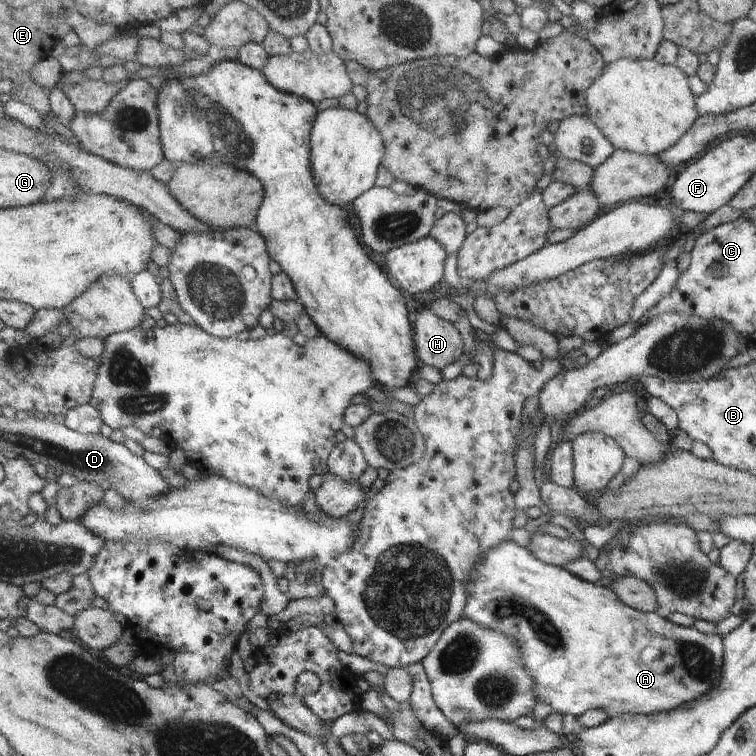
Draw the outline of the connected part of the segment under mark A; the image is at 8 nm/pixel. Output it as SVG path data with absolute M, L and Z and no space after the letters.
M513 541L502 542L489 550L483 556L483 562L477 564L477 568L473 570L473 574L467 580L467 592L469 592L469 600L465 617L471 618L475 624L481 624L483 628L493 628L497 632L503 632L511 638L515 638L515 642L521 648L523 654L523 664L529 670L529 674L533 676L535 682L535 692L537 692L537 700L543 704L549 704L552 710L557 714L571 714L575 718L583 716L585 712L593 709L605 710L610 717L616 717L625 713L652 715L653 713L669 712L681 708L685 704L689 704L692 700L703 696L705 692L709 692L709 688L719 684L719 676L721 676L721 664L724 663L723 637L717 633L708 634L701 633L694 627L684 627L677 625L671 618L662 617L658 612L643 612L624 604L624 601L617 596L617 593L609 586L604 587L597 583L583 580L581 577L575 576L569 569L561 566L550 565L535 556L527 547L521 547Z

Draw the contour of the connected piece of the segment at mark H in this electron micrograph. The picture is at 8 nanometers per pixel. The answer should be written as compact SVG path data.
M429 307L418 314L414 332L417 356L423 363L443 370L445 366L465 358L459 330Z

